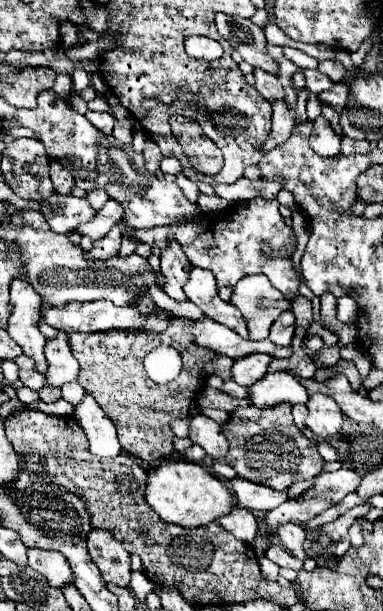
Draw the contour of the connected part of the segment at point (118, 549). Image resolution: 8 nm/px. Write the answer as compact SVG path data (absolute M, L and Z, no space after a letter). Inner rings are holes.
M108 530L88 532L88 554L98 566L104 582L130 586L130 554Z

